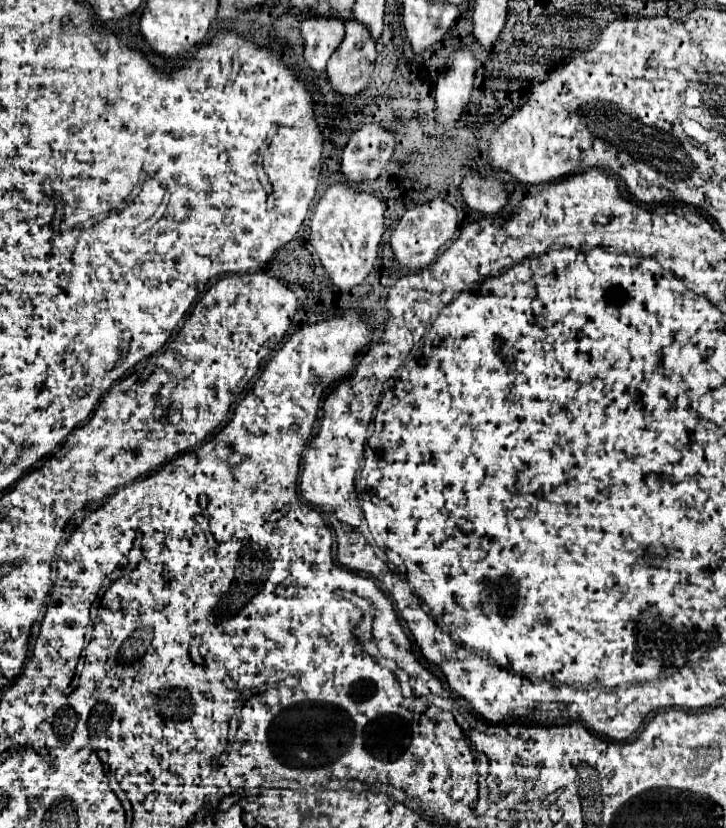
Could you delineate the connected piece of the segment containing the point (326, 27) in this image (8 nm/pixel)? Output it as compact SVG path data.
M312 17L302 21L300 25L302 39L304 39L304 61L316 73L326 73L326 65L330 55L338 49L344 35L344 23L336 17Z

